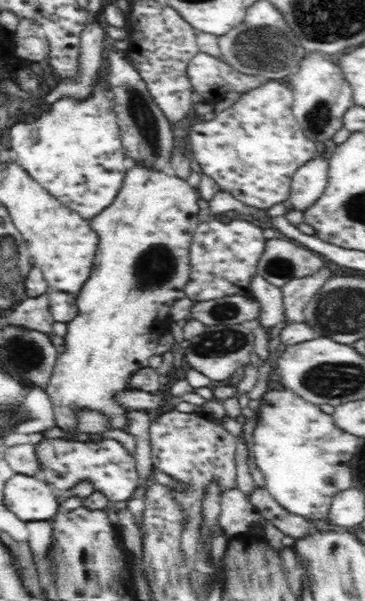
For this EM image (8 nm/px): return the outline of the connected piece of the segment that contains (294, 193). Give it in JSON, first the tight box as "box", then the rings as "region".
{"box":[290,154,328,211],"region":[[[317,154],[296,169],[290,187],[291,208],[303,211],[323,195],[328,182],[328,167],[327,157]]]}

